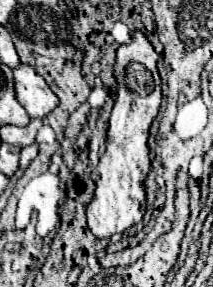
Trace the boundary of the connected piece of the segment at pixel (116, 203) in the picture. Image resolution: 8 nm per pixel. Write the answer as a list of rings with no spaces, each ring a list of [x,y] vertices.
[[[133,31],[131,43],[119,45],[115,51],[115,67],[113,75],[117,81],[117,99],[111,111],[109,119],[109,129],[107,129],[107,141],[105,141],[105,153],[99,159],[97,165],[97,187],[91,203],[87,205],[87,225],[91,233],[99,239],[111,237],[115,233],[123,233],[131,225],[135,225],[143,217],[143,207],[145,207],[145,189],[141,187],[141,179],[145,171],[149,171],[149,149],[147,149],[147,137],[149,137],[149,127],[159,111],[161,105],[161,78],[157,70],[159,55],[147,41],[147,37],[141,31]]]

